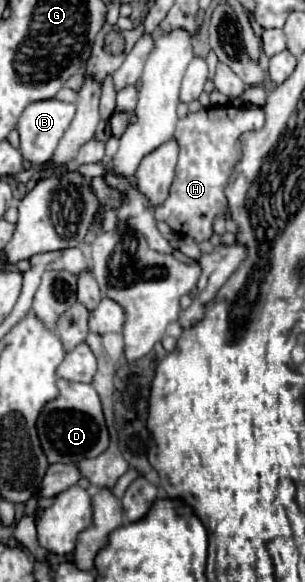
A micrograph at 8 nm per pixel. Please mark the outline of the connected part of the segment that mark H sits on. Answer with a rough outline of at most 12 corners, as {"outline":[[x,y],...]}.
{"outline":[[208,107],[178,119],[180,157],[156,207],[178,235],[206,241],[226,215],[238,137],[262,109]]}

